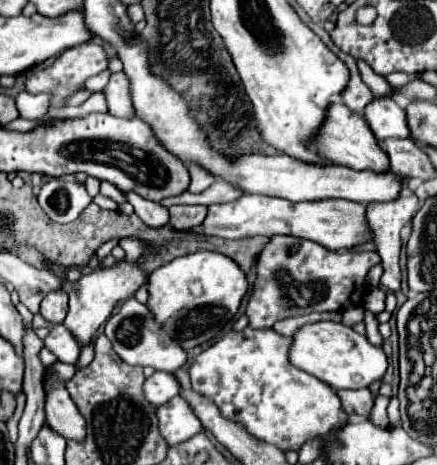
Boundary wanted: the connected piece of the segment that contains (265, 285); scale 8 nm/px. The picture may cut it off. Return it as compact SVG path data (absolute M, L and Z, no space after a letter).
M272 236L258 256L256 284L246 306L248 326L272 328L284 318L356 306L366 294L364 278L374 264L380 264L378 252L330 252L312 240Z

